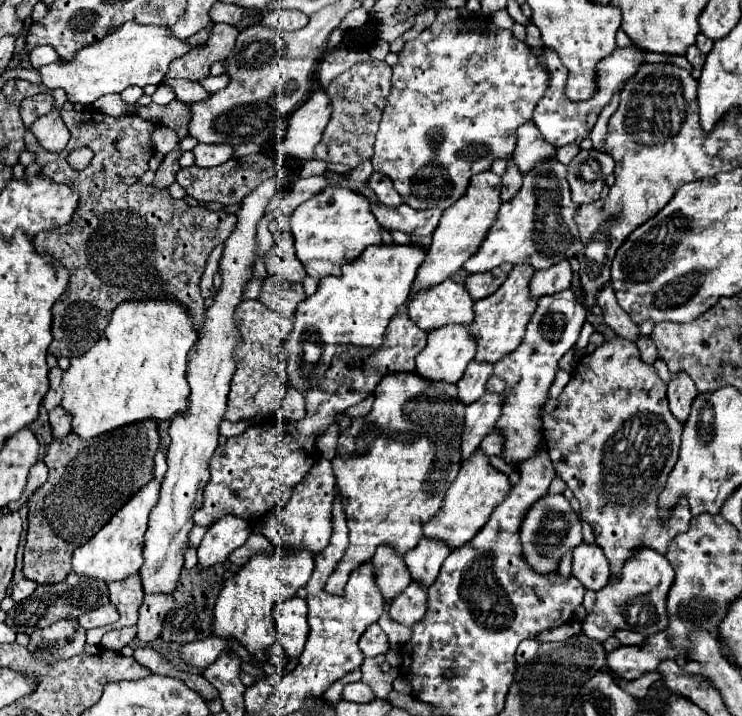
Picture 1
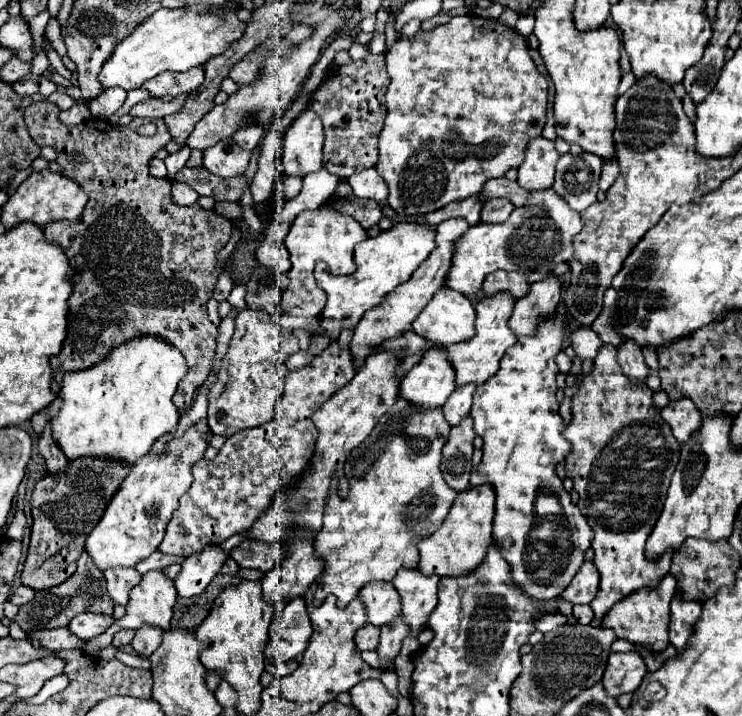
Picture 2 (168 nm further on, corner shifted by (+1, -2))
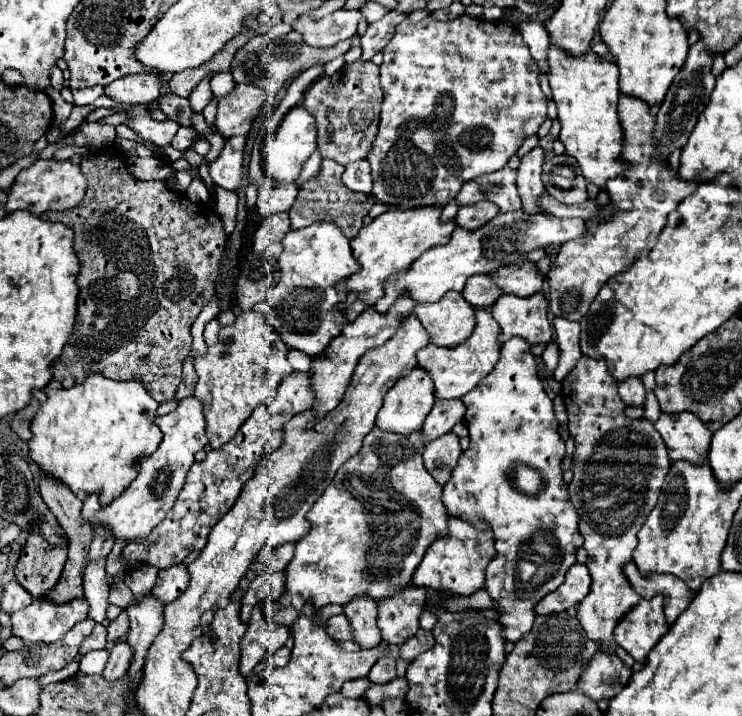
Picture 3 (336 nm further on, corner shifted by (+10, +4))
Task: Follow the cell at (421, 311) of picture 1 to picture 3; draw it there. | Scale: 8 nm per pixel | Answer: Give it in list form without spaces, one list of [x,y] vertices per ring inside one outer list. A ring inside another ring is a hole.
[[[446,293],[436,303],[418,303],[414,307],[418,319],[424,319],[424,327],[438,347],[456,347],[464,343],[474,327],[474,307],[460,293]]]

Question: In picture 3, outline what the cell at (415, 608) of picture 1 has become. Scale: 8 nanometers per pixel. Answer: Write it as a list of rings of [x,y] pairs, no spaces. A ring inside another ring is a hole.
[[[386,657],[386,659],[380,659],[368,673],[368,679],[376,685],[386,685],[390,683],[392,679],[396,677],[396,661]]]

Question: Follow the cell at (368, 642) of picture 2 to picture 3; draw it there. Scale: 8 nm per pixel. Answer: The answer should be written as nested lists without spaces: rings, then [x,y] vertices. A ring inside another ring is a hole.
[[[344,613],[336,615],[336,617],[330,617],[326,621],[326,631],[330,633],[332,639],[338,639],[338,641],[346,641],[346,639],[352,639],[352,633],[350,633],[350,623],[346,619]]]

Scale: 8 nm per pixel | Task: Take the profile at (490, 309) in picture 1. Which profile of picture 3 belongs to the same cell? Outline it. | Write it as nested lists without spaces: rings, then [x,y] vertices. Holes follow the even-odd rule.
[[[476,309],[476,329],[472,337],[454,349],[438,347],[438,345],[428,345],[418,351],[418,367],[430,373],[430,379],[434,383],[434,395],[436,399],[462,399],[466,391],[472,391],[496,365],[498,355],[500,355],[500,345],[498,345],[498,323],[494,321],[490,309]]]

